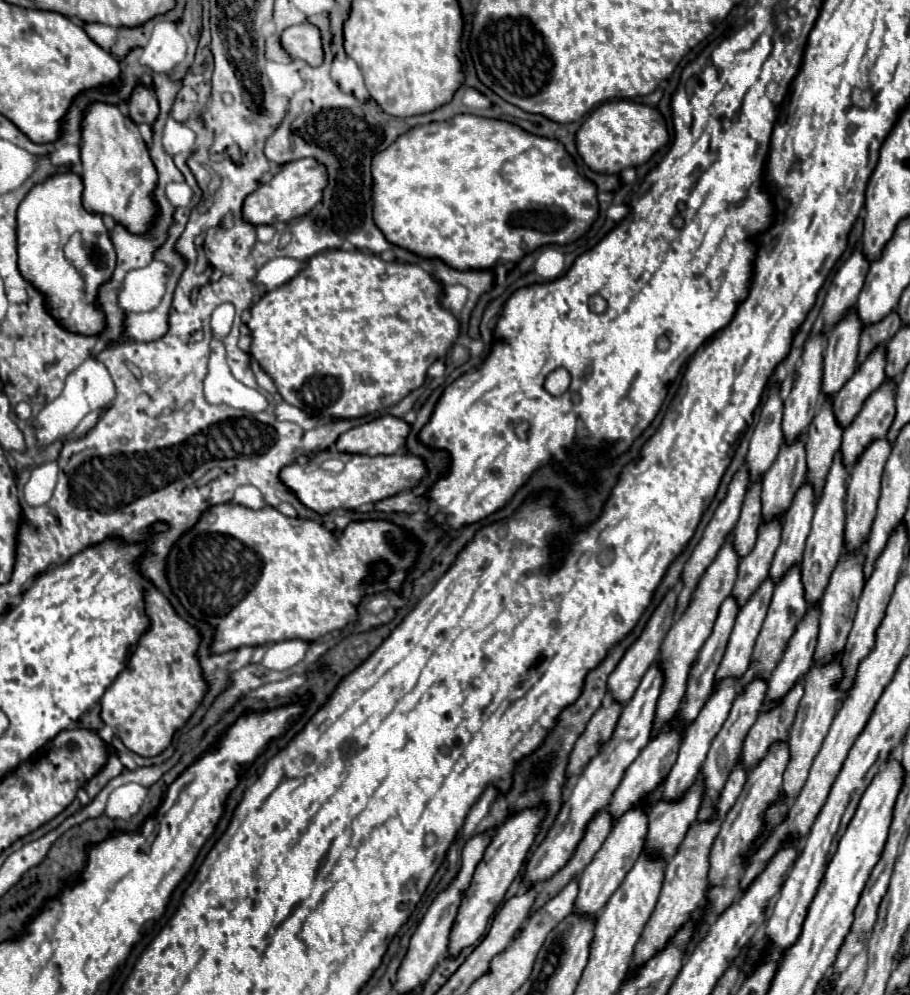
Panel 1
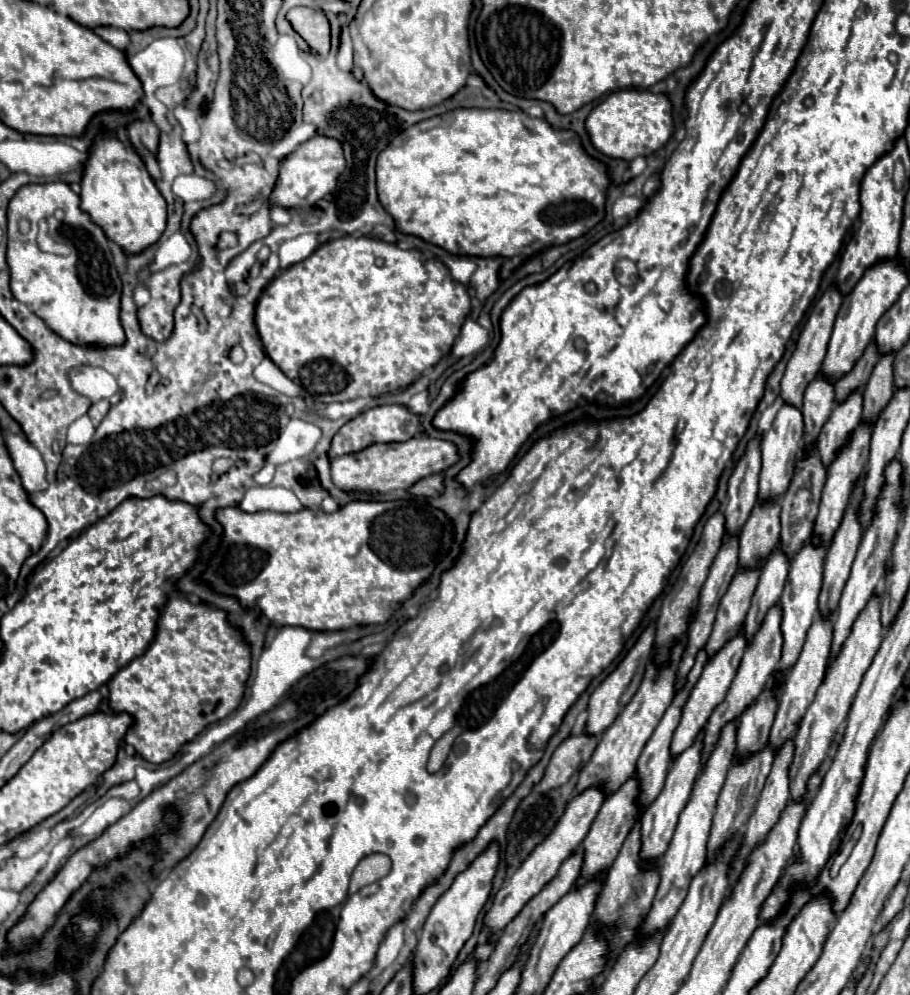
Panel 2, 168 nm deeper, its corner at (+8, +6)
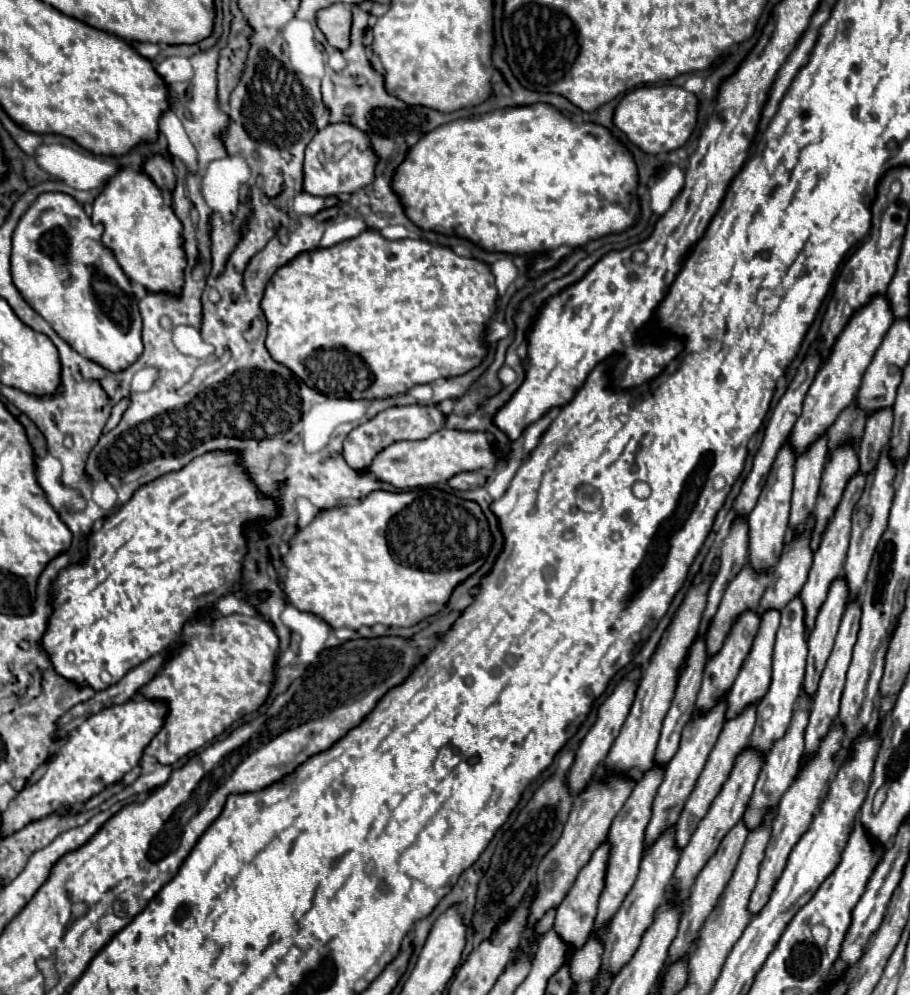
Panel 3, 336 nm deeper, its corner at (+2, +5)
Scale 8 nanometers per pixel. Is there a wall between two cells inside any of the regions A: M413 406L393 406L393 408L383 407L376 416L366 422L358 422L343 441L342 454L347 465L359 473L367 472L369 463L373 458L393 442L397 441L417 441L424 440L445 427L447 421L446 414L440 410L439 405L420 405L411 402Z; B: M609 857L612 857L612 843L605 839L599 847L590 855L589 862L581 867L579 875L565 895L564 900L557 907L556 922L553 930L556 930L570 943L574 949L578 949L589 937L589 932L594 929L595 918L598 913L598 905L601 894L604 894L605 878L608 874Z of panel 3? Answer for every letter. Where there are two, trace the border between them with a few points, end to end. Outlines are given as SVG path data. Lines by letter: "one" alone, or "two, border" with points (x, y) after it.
A: one
B: one

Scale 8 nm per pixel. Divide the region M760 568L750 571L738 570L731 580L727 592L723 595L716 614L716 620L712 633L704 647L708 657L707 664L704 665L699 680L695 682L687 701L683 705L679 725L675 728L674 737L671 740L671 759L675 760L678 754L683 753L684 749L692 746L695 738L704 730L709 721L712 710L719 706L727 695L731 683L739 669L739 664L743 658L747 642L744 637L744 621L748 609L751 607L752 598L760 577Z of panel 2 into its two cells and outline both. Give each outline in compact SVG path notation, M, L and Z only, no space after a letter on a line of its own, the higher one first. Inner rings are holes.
M760 568L738 570L723 595L716 614L712 633L704 647L708 659L719 653L744 628L744 621L760 577Z
M741 630L735 639L728 641L723 646L723 649L719 650L719 653L716 653L711 659L708 659L707 664L704 665L699 680L695 682L695 685L691 688L691 692L689 692L689 696L687 696L687 701L683 705L679 725L675 728L670 747L672 760L675 760L676 756L683 753L684 749L687 749L688 746L692 746L696 736L700 734L700 730L704 730L706 727L712 715L712 710L715 710L716 706L719 706L720 702L724 700L729 688L731 688L736 670L739 669L746 644L744 630Z

